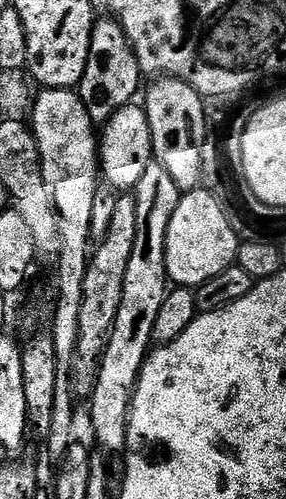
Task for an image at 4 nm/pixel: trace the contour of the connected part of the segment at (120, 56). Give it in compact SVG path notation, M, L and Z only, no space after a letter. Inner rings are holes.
M106 16L95 21L94 31L90 37L88 64L84 68L84 76L76 87L76 93L82 97L84 108L95 124L105 124L120 108L131 105L135 101L134 93L138 90L138 81L144 78L138 66L138 57L130 47L130 41L122 30L122 26L113 17Z

